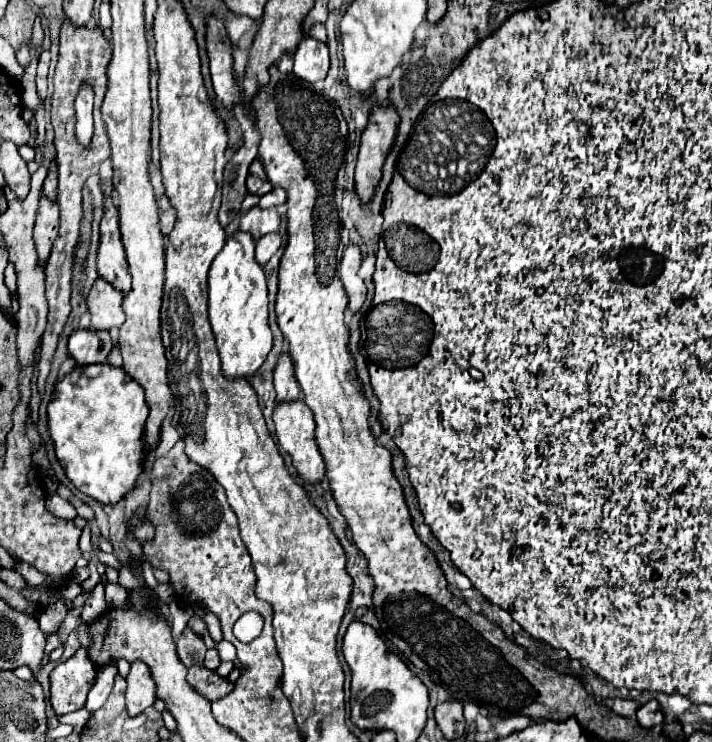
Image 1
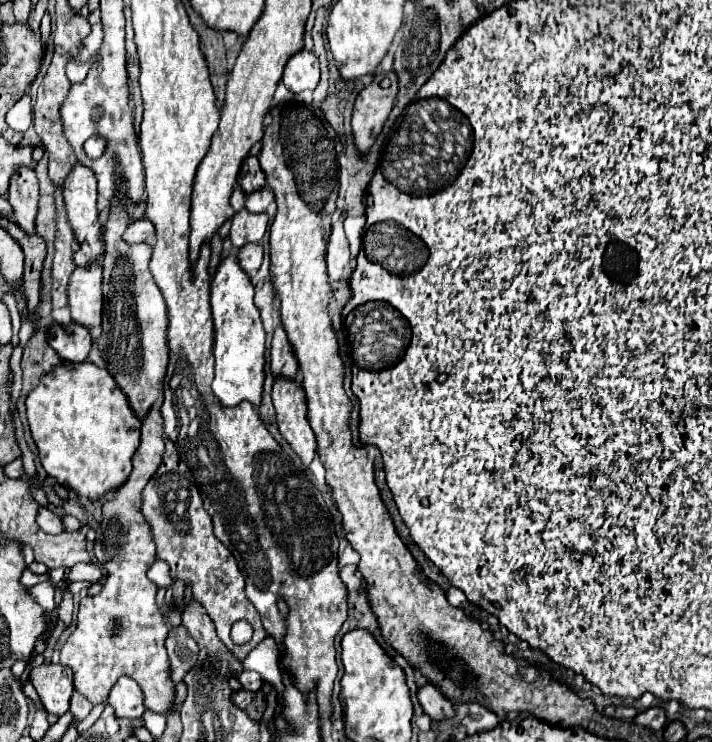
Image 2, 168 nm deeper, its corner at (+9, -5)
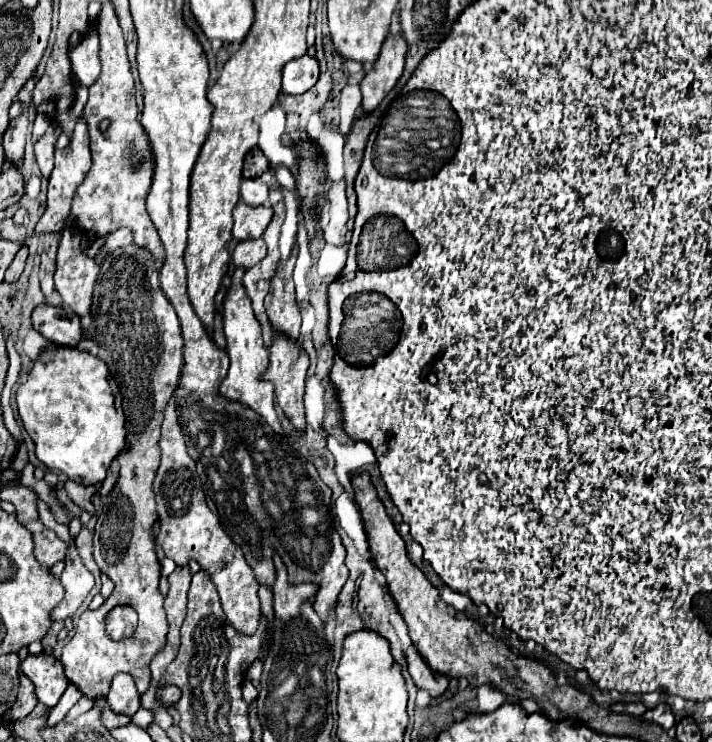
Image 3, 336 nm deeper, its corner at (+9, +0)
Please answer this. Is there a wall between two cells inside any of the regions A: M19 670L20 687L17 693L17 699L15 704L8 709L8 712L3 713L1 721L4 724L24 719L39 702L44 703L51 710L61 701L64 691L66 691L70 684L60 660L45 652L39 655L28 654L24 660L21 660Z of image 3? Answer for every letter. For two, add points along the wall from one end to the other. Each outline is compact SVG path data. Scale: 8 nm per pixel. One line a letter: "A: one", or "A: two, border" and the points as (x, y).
A: two, border (20, 673), (34, 685), (35, 697), (39, 701)

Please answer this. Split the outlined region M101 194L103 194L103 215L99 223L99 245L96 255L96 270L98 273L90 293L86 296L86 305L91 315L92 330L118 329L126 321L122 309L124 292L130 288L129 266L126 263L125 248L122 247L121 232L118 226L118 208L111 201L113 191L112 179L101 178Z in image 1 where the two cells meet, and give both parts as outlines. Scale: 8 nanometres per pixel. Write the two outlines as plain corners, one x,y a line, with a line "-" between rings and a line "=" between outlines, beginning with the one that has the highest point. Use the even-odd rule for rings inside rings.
101,178
103,215
99,223
99,245
96,255
96,270
99,277
121,292
129,291
130,274
126,263
125,248
122,247
118,226
118,208
111,201
112,179
=
102,277
95,279
90,293
86,296
86,305
91,315
92,330
118,329
126,321
122,309
124,292
114,289

